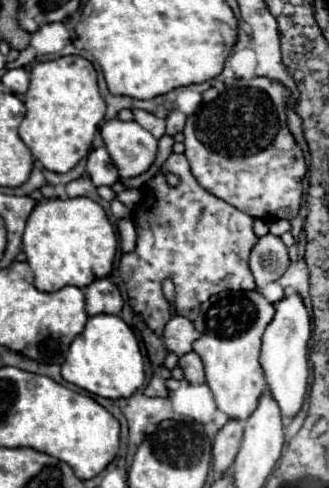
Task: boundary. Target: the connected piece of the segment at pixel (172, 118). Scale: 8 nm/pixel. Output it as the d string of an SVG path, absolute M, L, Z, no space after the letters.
M173 110L169 116L167 116L167 130L165 130L165 134L167 136L175 136L177 132L181 132L183 130L183 126L185 126L185 114L183 112L179 112L179 110Z

